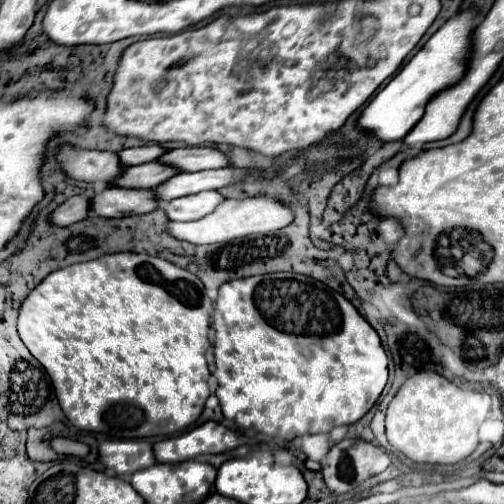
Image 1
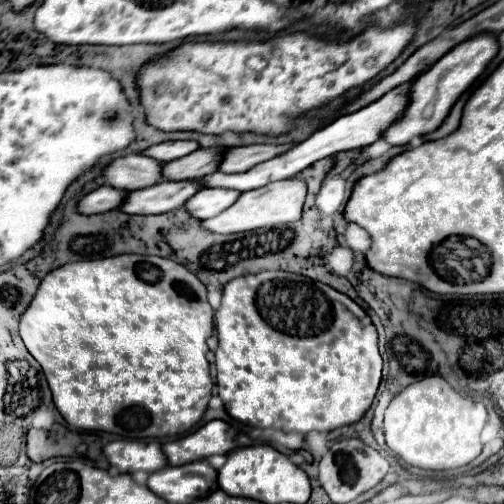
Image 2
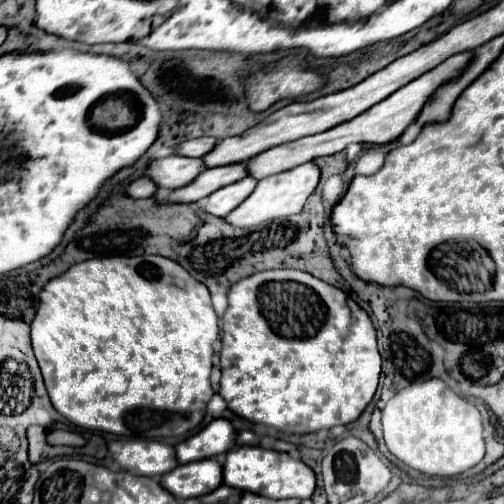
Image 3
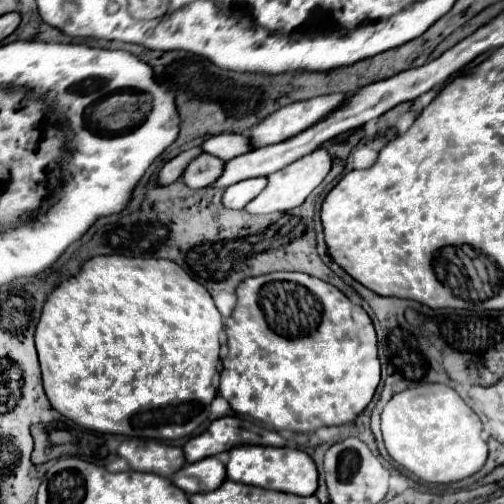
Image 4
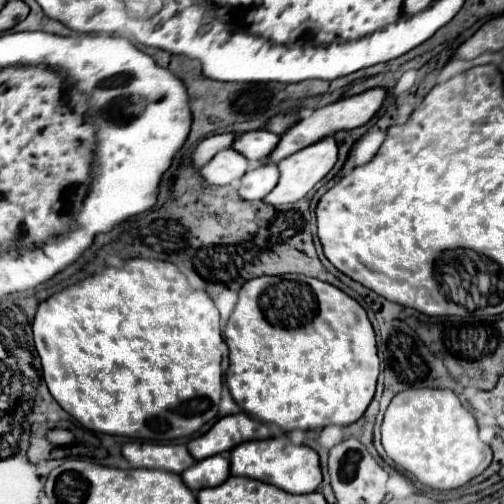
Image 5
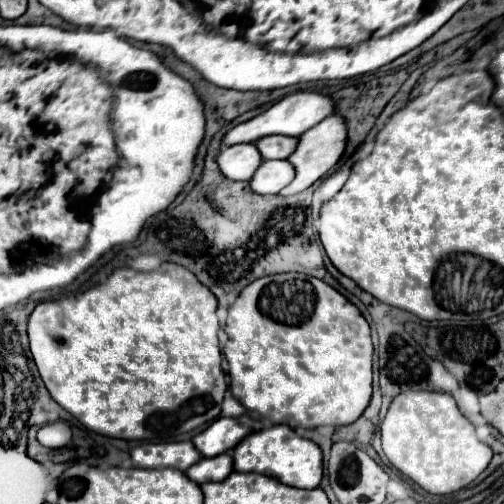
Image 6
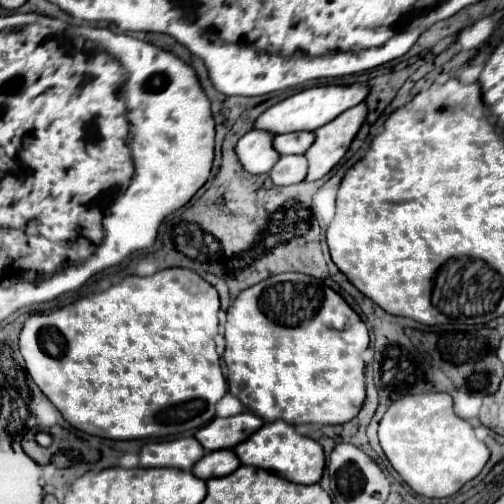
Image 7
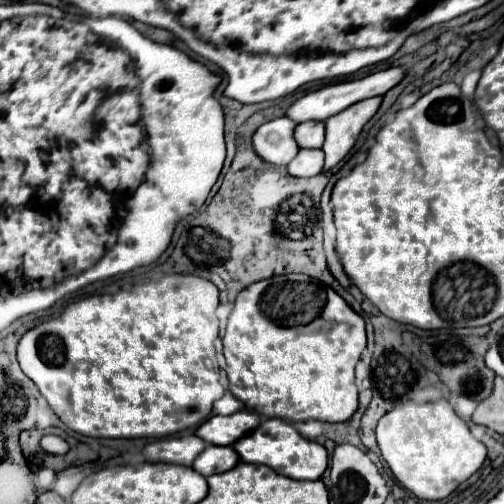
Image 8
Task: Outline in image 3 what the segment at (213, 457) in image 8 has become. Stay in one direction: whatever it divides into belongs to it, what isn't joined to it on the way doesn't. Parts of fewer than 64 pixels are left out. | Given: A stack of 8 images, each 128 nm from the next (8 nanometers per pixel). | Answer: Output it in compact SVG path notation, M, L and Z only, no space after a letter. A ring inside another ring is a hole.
M216 458L180 464L172 472L164 474L160 484L178 500L204 496L222 484L222 464Z

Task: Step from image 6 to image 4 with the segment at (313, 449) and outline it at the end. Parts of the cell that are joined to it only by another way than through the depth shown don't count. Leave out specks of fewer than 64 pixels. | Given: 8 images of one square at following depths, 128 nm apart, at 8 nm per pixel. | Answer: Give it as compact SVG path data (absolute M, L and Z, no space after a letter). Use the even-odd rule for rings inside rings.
M236 446L230 450L230 462L226 464L226 470L228 480L296 496L312 496L318 488L318 470L314 460L306 452L286 446Z

